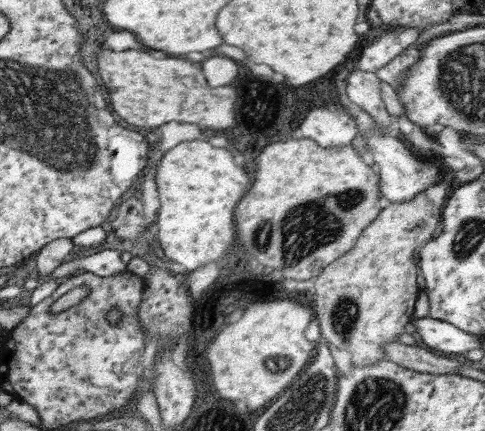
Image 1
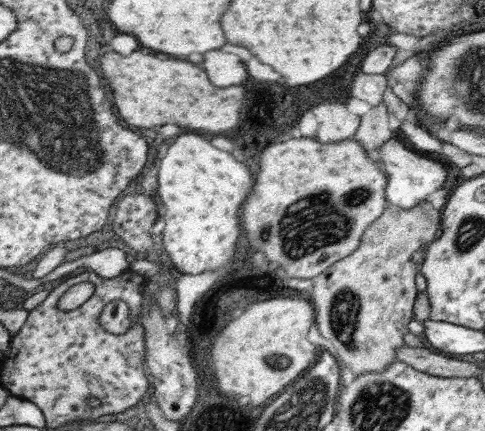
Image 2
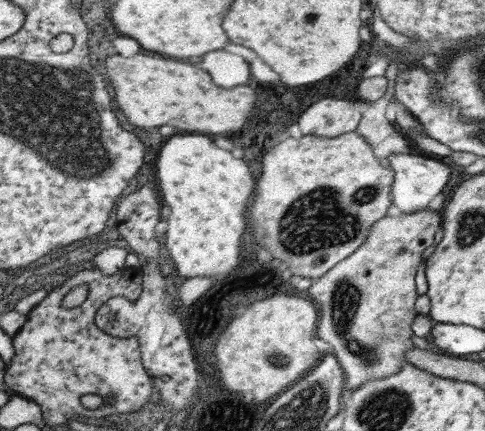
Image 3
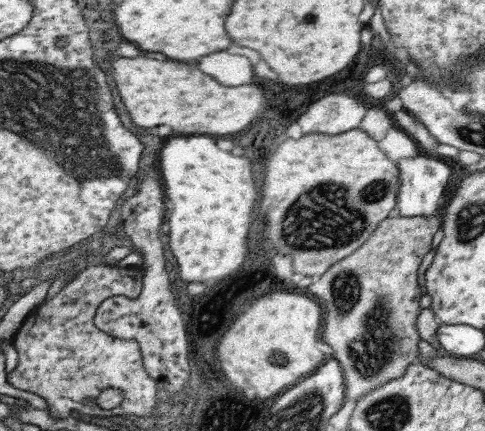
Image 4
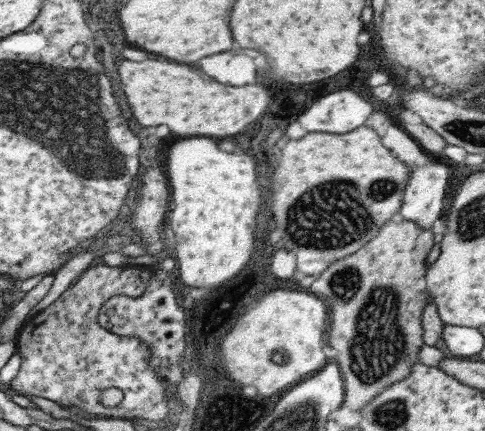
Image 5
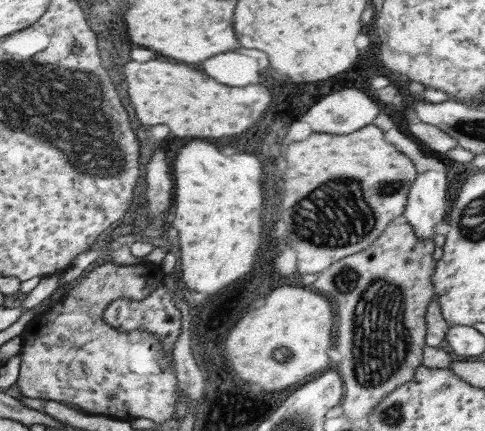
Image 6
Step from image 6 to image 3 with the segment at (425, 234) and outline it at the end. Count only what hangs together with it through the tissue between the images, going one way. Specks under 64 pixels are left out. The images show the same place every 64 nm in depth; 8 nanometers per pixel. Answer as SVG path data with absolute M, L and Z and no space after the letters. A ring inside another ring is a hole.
M419 152L417 154L389 154L387 162L393 170L393 184L391 184L389 198L391 198L391 204L401 210L401 214L413 214L413 212L425 210L429 202L437 194L443 192L441 188L447 184L449 172L451 172L449 164L431 160L429 156L423 156Z

